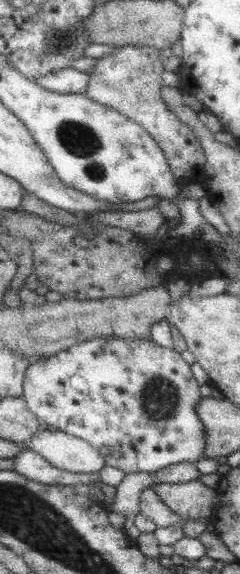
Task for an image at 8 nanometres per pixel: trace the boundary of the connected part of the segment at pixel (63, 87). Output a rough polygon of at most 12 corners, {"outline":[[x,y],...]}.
{"outline":[[73,67],[35,81],[55,94],[85,91],[89,78]]}

